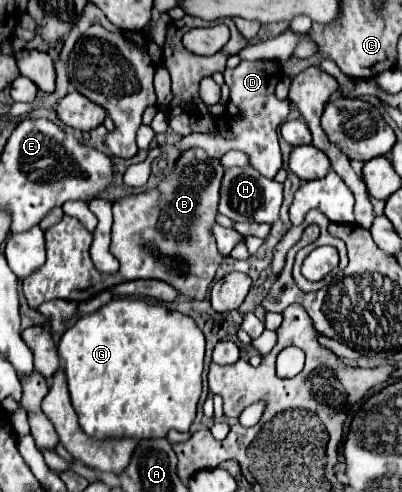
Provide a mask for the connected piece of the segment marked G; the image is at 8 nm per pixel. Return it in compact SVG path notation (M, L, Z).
M113 299L67 329L57 349L59 361L63 361L71 403L77 411L79 425L89 437L157 439L167 437L169 429L189 431L201 395L205 357L205 337L191 317L141 299Z

